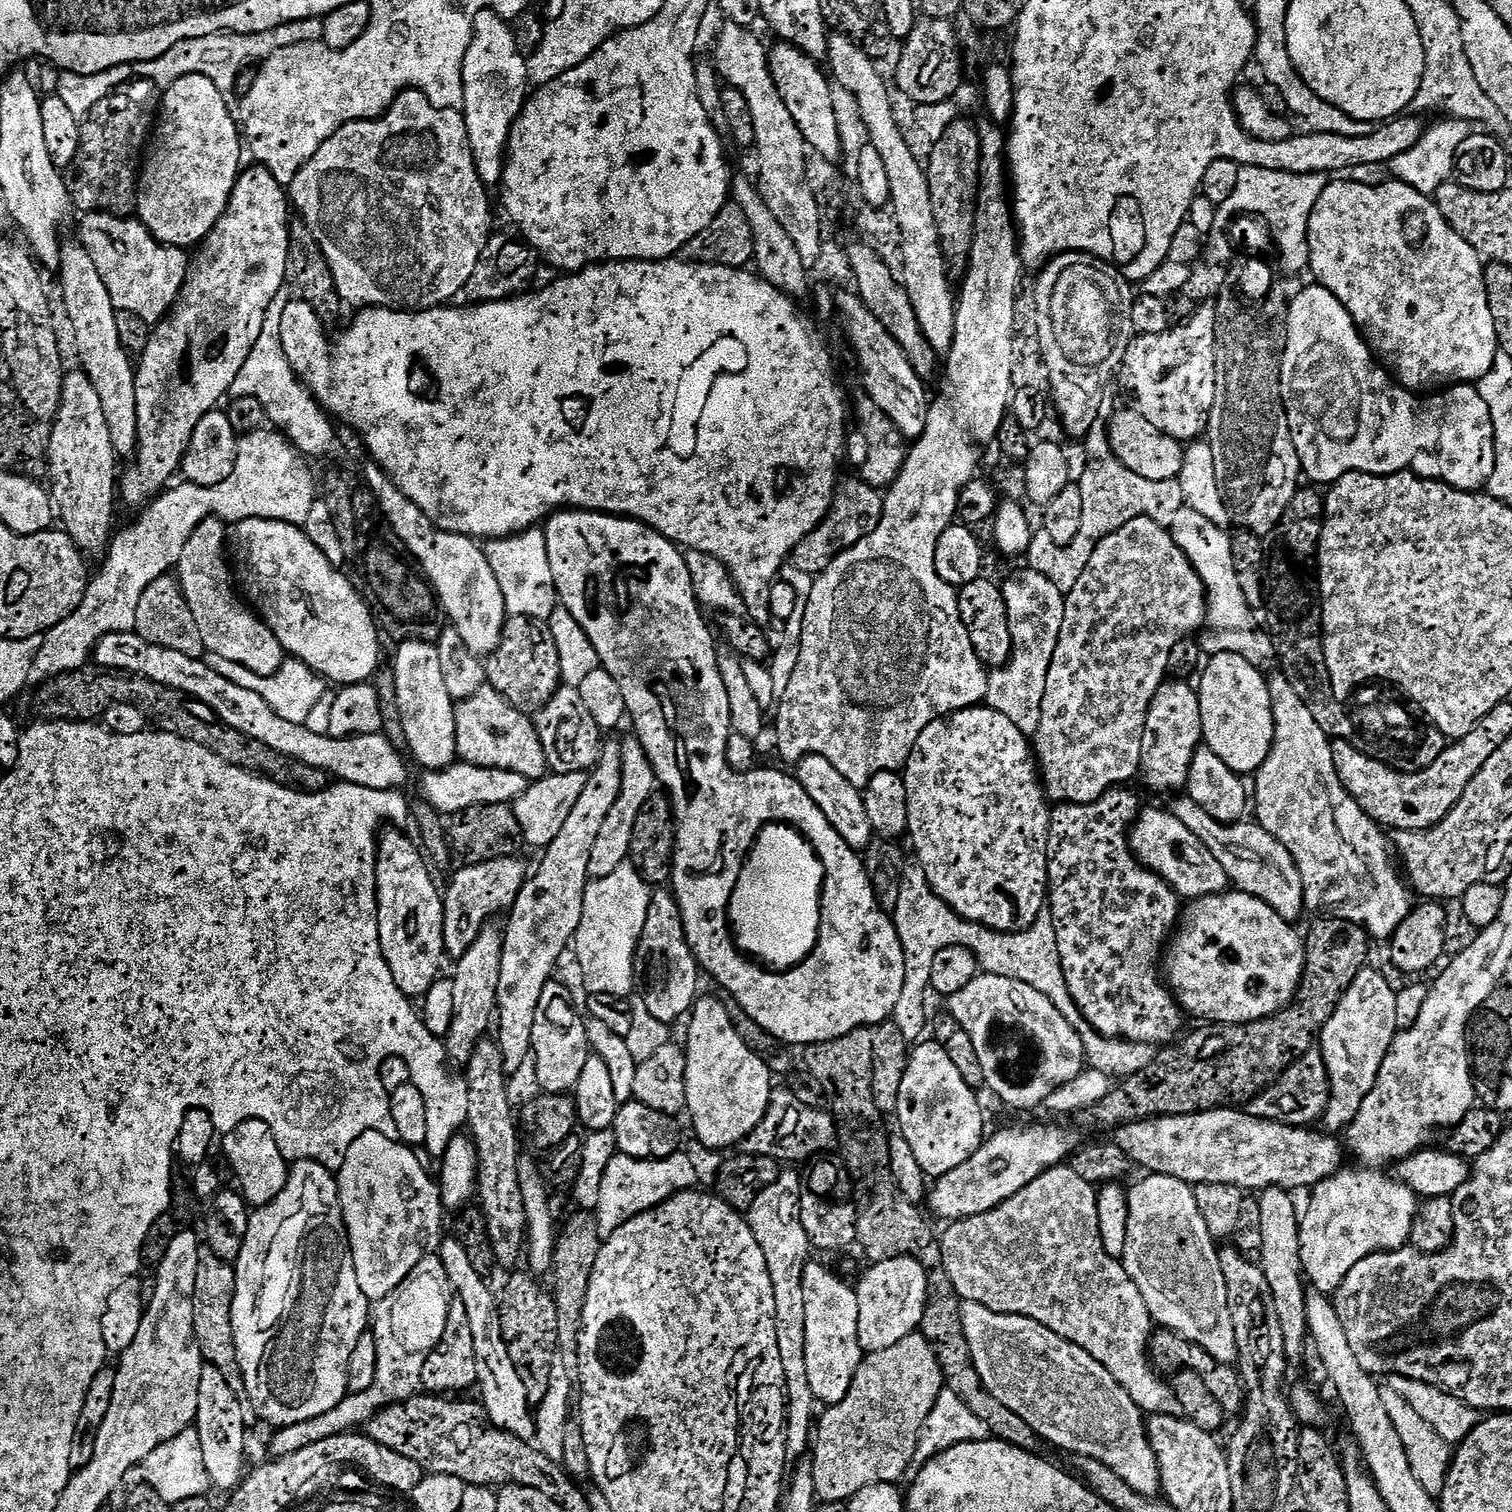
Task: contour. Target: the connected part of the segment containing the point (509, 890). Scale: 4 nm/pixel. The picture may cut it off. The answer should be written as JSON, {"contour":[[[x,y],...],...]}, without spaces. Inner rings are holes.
{"contour":[[[483,861],[481,866],[464,864],[462,865],[464,867],[453,874],[448,888],[445,887],[442,894],[444,902],[443,938],[445,949],[449,953],[458,954],[466,949],[471,926],[477,927],[485,923],[487,918],[492,917],[490,915],[496,912],[511,911],[514,897],[522,887],[520,878],[514,874],[498,876],[494,872],[494,865],[493,861]]]}

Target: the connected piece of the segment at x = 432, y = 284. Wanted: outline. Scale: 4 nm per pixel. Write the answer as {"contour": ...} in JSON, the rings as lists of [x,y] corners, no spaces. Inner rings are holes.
{"contour":[[[408,104],[404,108],[404,116],[399,116],[398,113],[389,111],[379,118],[365,118],[340,125],[340,127],[320,145],[317,152],[306,160],[300,168],[296,169],[296,175],[293,176],[290,181],[291,207],[295,209],[295,211],[296,208],[300,211],[297,212],[299,219],[304,220],[310,230],[310,234],[314,234],[314,238],[318,242],[318,246],[324,255],[324,261],[330,266],[332,277],[336,283],[336,291],[339,293],[341,301],[348,303],[349,300],[352,304],[364,304],[360,306],[403,306],[408,310],[416,310],[432,301],[451,301],[448,299],[450,299],[463,284],[465,287],[465,285],[471,281],[474,273],[476,273],[476,264],[480,260],[480,255],[483,254],[484,248],[488,245],[490,239],[488,227],[492,224],[492,212],[488,209],[489,189],[486,187],[484,181],[481,180],[476,169],[474,154],[468,141],[468,131],[466,130],[463,111],[448,110],[443,112],[441,109],[431,106],[425,107],[425,109],[424,128],[440,143],[440,148],[436,148],[435,142],[428,140],[428,136],[424,132],[418,133],[416,140],[408,133],[412,128],[412,123],[420,116],[419,106],[416,104]]]}

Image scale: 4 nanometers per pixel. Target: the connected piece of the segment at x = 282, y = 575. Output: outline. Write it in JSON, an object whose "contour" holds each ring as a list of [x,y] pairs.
{"contour":[[[245,518],[233,523],[230,528],[230,556],[234,561],[235,571],[242,581],[243,595],[246,597],[249,605],[258,613],[260,619],[266,622],[266,626],[270,626],[270,630],[276,635],[278,642],[283,646],[285,653],[287,653],[289,657],[307,664],[313,672],[319,674],[321,677],[327,678],[329,681],[332,679],[344,680],[340,682],[352,682],[357,678],[372,678],[368,676],[374,675],[376,667],[380,664],[380,636],[376,633],[375,622],[372,621],[373,609],[370,607],[369,601],[365,599],[363,595],[360,597],[359,594],[356,593],[355,586],[339,572],[341,569],[337,567],[337,565],[330,563],[326,558],[326,554],[322,554],[322,550],[304,533],[304,529],[299,523],[275,518]]]}

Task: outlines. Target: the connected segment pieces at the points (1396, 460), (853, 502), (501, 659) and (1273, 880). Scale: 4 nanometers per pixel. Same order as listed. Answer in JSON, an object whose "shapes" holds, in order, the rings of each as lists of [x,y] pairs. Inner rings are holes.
{"shapes":[[[[1319,286],[1304,288],[1297,294],[1286,308],[1286,335],[1284,338],[1284,357],[1280,363],[1280,397],[1284,399],[1284,409],[1290,422],[1290,434],[1294,438],[1294,450],[1298,450],[1300,466],[1305,477],[1308,476],[1313,485],[1331,486],[1338,478],[1342,478],[1347,472],[1365,472],[1375,476],[1393,476],[1396,472],[1406,472],[1413,467],[1412,463],[1419,458],[1422,463],[1432,467],[1431,475],[1439,478],[1452,488],[1463,492],[1479,492],[1487,489],[1490,474],[1494,474],[1494,462],[1496,461],[1496,443],[1494,442],[1494,422],[1490,418],[1490,408],[1486,402],[1482,402],[1482,394],[1479,387],[1468,382],[1453,384],[1447,389],[1445,396],[1428,396],[1423,400],[1423,395],[1407,388],[1401,388],[1395,379],[1374,359],[1374,353],[1368,347],[1365,339],[1360,334],[1355,322],[1350,318],[1346,306],[1330,294],[1330,290]]],[[[858,476],[839,479],[830,498],[830,507],[812,538],[814,542],[804,542],[793,549],[790,562],[795,568],[809,576],[817,576],[828,568],[833,557],[845,548],[852,548],[862,538],[870,534],[881,518],[883,495],[866,480]]],[[[509,615],[504,621],[502,639],[495,651],[491,653],[492,661],[486,664],[487,683],[497,692],[503,692],[513,702],[534,702],[534,690],[538,690],[541,698],[551,697],[562,680],[558,648],[555,644],[534,644],[534,640],[538,640],[546,634],[551,634],[547,620],[539,620],[538,626],[532,634],[530,616]],[[532,658],[536,658],[538,664],[530,664]],[[534,680],[542,680],[542,688],[528,688],[528,692],[526,692],[526,684],[530,686],[530,684],[534,684]]],[[[1180,795],[1170,804],[1170,811],[1182,826],[1186,826],[1186,830],[1190,830],[1190,834],[1207,846],[1218,862],[1222,862],[1222,870],[1226,870],[1229,881],[1239,891],[1266,902],[1266,906],[1273,908],[1284,920],[1296,922],[1306,909],[1306,901],[1302,874],[1290,850],[1286,850],[1286,846],[1282,846],[1282,842],[1278,842],[1278,838],[1274,838],[1274,834],[1266,831],[1260,823],[1223,824],[1223,819],[1212,817],[1189,795]]]]}

